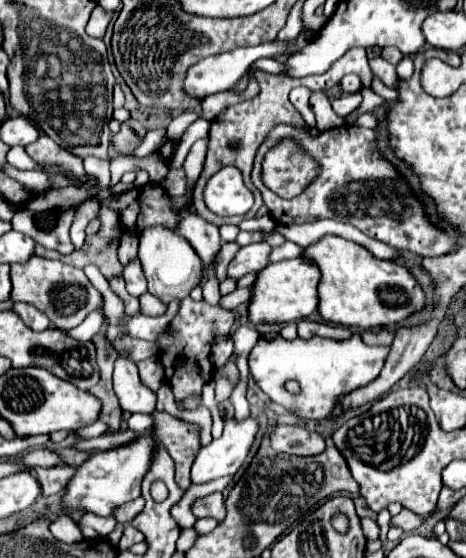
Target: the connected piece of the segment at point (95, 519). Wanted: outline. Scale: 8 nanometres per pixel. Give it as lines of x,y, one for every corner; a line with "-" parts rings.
84,513
84,515
80,517
80,525
82,525
82,527
92,527
92,529
96,529
102,537
106,537
110,531
114,531
116,519
114,519
114,517
100,517
100,515

